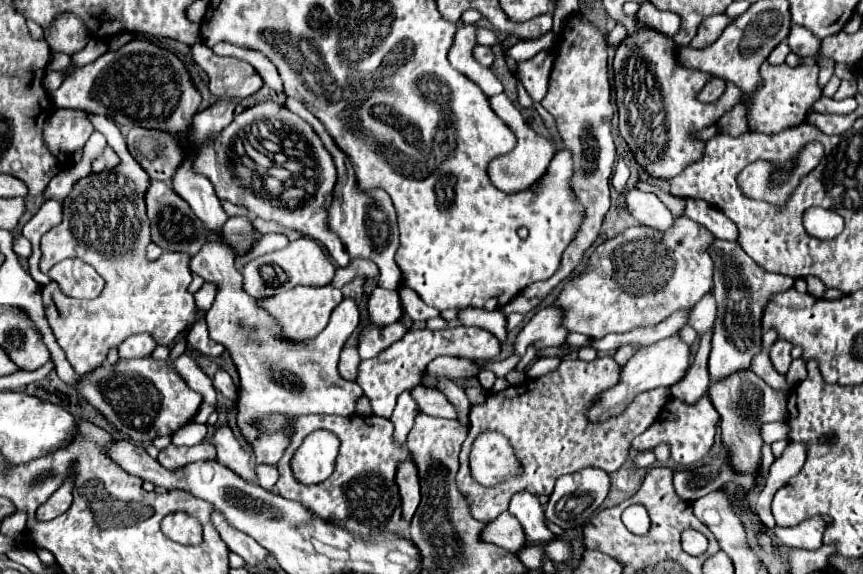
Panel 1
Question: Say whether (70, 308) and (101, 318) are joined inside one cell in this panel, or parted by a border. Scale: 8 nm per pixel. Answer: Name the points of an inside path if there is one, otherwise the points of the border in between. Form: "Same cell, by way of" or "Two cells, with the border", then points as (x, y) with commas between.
Same cell, by way of (86, 321)

